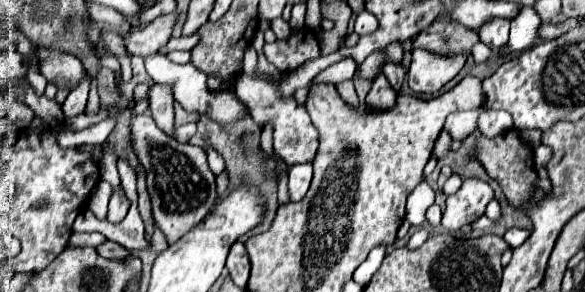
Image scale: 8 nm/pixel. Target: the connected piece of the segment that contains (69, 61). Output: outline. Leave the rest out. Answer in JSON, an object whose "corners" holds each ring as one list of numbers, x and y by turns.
{"corners":[[39,47,39,53,41,53,39,73,47,81,57,83,57,87,75,89,85,77,85,69,77,57,69,53,61,53,57,49,45,49,45,47]]}

